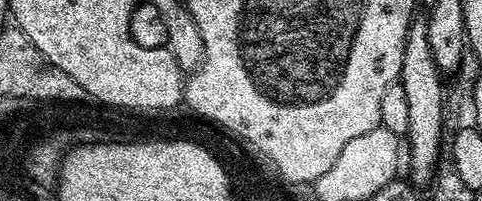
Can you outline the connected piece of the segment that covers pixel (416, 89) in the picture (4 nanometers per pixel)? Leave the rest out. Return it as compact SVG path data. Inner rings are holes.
M413 16L406 35L406 49L402 51L402 71L398 84L402 91L406 91L408 100L410 127L406 134L406 165L412 168L411 180L416 183L429 182L441 164L440 140L444 137L443 80L445 78L434 63L430 51L428 22L423 16Z

